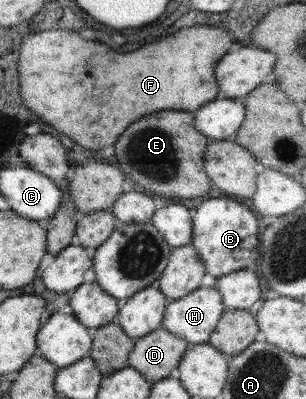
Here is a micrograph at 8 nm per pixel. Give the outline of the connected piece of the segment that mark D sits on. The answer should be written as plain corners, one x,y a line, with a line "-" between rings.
159,327
134,339
126,365
139,372
148,382
165,379
178,367
189,344

